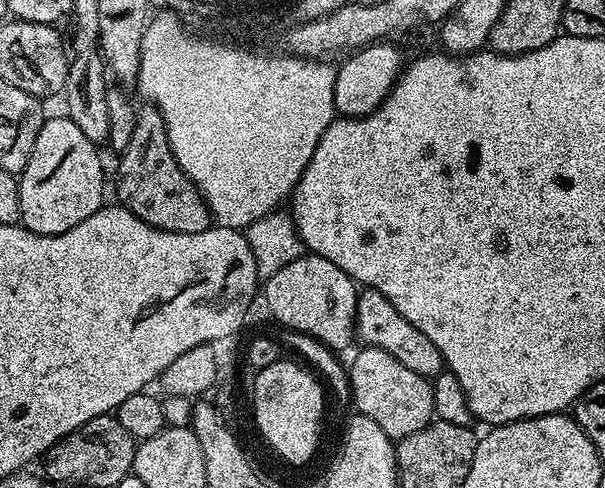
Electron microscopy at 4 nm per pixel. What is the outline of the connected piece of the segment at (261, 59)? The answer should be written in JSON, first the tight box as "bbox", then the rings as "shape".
{"bbox":[138,17,336,231],"shape":[[[156,17],[153,23],[143,33],[141,39],[141,67],[139,68],[138,92],[141,91],[147,96],[146,100],[158,109],[163,116],[163,122],[167,128],[167,138],[171,144],[173,155],[189,175],[189,179],[199,189],[203,196],[203,202],[207,204],[207,210],[211,212],[214,224],[224,225],[230,229],[240,231],[246,230],[248,225],[252,225],[257,219],[268,217],[270,213],[276,212],[279,205],[288,200],[291,190],[301,179],[305,167],[309,167],[309,159],[313,159],[313,151],[317,143],[321,143],[321,135],[336,120],[335,100],[333,99],[333,87],[335,86],[334,64],[323,59],[308,59],[306,57],[292,57],[290,55],[278,55],[279,57],[266,57],[263,53],[250,53],[247,49],[233,49],[229,45],[219,45],[214,40],[204,40],[202,36],[194,32],[188,32],[181,23],[175,24],[171,17]]]}

